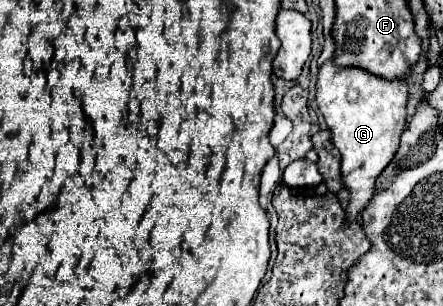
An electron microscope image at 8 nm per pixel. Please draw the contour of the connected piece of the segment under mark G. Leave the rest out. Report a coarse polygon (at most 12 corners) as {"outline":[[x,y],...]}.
{"outline":[[325,61],[317,107],[341,153],[345,223],[405,129],[407,83]]}

